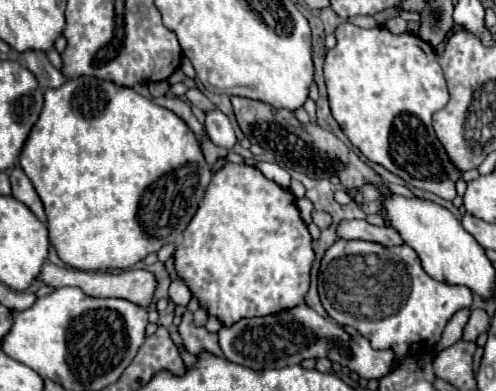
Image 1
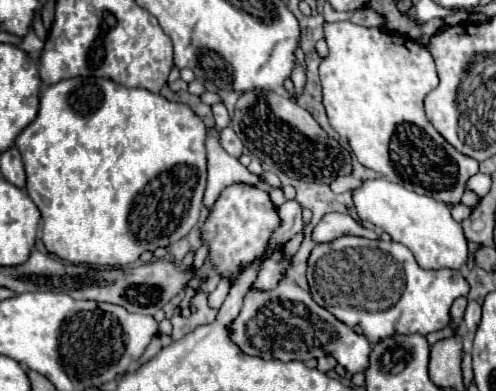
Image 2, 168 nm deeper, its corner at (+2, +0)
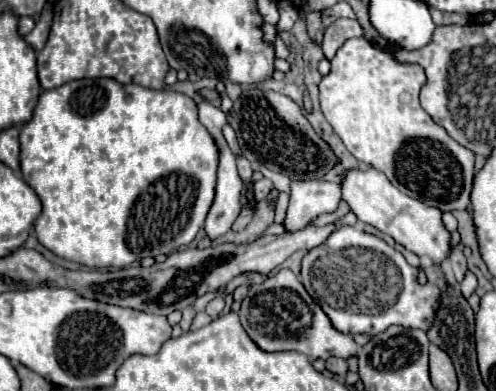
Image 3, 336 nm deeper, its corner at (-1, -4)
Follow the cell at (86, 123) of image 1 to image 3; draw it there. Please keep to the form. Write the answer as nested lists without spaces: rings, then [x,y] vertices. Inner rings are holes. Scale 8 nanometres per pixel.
[[[80,79],[64,83],[62,87],[42,91],[40,99],[34,107],[32,119],[22,125],[20,129],[20,169],[24,181],[36,191],[36,195],[42,201],[42,213],[38,215],[34,229],[38,241],[50,249],[54,255],[82,263],[88,267],[128,267],[144,257],[156,257],[160,253],[170,255],[174,249],[188,245],[204,225],[204,219],[212,207],[214,201],[214,187],[216,187],[216,171],[218,171],[218,147],[208,133],[208,129],[198,121],[198,109],[192,99],[188,99],[184,93],[172,91],[172,89],[146,89],[140,85],[122,85],[114,79]]]

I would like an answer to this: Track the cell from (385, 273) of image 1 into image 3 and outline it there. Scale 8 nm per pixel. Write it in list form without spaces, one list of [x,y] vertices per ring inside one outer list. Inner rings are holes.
[[[338,227],[324,245],[310,249],[302,259],[302,283],[310,297],[322,307],[322,311],[328,315],[334,329],[340,333],[368,333],[376,335],[388,329],[390,325],[402,325],[402,327],[416,327],[428,331],[428,325],[432,325],[432,313],[436,311],[436,277],[440,277],[440,267],[432,265],[426,269],[428,283],[420,285],[416,275],[418,269],[408,265],[404,255],[390,247],[386,241],[382,241],[376,235],[368,235],[358,227]]]

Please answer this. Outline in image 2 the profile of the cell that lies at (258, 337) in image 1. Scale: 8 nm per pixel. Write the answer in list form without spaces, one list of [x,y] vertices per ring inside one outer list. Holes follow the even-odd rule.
[[[281,281],[273,293],[249,291],[241,313],[229,325],[231,341],[247,355],[279,361],[309,361],[319,351],[333,355],[349,373],[365,373],[369,367],[371,345],[365,335],[357,335],[351,327],[319,307],[307,291],[295,283]]]

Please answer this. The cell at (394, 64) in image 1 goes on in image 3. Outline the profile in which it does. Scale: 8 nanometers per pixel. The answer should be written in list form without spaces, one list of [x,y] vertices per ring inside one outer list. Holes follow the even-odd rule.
[[[364,37],[346,41],[336,57],[332,69],[320,83],[322,113],[342,139],[346,149],[362,163],[382,171],[394,187],[408,197],[422,201],[428,207],[438,207],[442,213],[466,209],[470,205],[470,189],[474,177],[474,153],[456,143],[444,127],[436,125],[432,117],[420,107],[418,93],[424,83],[424,69],[420,65],[398,63],[390,51],[378,51],[364,41]]]

